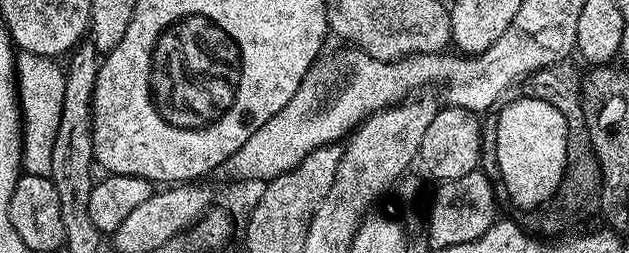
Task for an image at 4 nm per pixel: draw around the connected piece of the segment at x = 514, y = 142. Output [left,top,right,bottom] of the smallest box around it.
[496,99,570,211]

